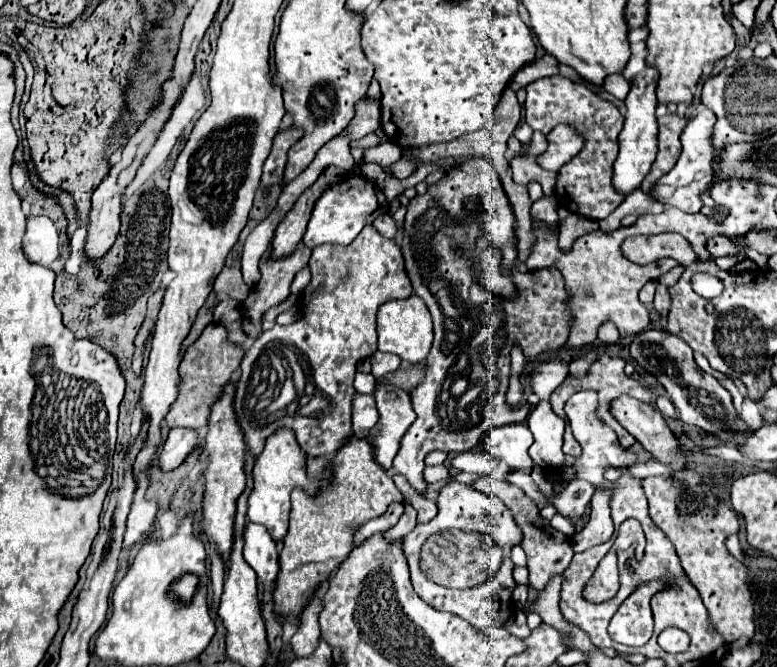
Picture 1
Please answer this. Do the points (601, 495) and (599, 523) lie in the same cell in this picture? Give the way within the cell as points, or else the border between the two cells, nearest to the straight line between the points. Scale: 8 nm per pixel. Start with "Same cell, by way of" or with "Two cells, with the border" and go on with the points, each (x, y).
Same cell, by way of (599, 509)

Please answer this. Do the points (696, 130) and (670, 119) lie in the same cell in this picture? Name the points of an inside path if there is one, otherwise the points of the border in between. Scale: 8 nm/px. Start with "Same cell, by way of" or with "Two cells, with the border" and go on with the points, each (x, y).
Two cells, with the border (650, 196), (651, 187), (655, 185), (655, 181), (666, 175), (677, 164), (682, 151), (682, 134), (689, 124), (691, 115)

